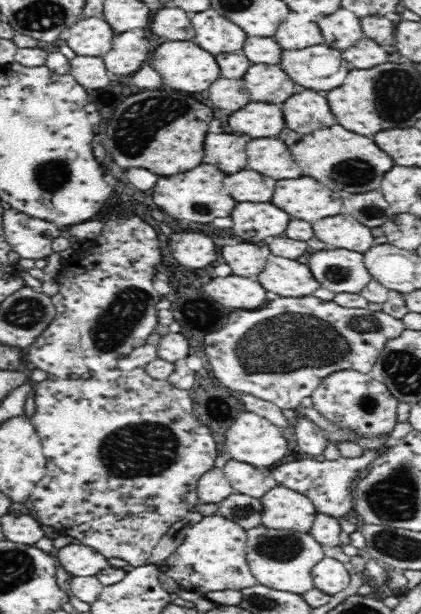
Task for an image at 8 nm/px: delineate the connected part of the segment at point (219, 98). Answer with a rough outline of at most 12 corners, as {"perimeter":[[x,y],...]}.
{"perimeter":[[244,79],[212,83],[210,101],[218,109],[238,111],[250,103]]}

